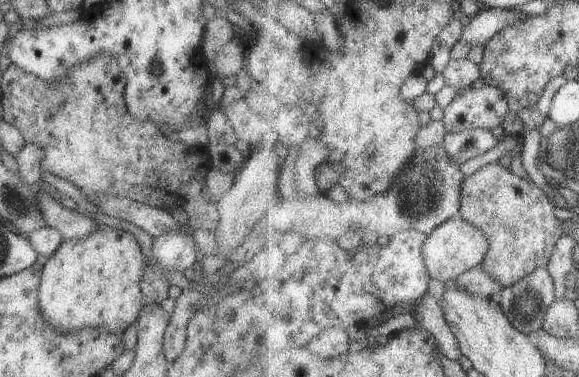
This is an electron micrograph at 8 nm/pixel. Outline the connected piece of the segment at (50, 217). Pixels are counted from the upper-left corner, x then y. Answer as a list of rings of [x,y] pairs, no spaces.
[[[37,188],[36,196],[40,202],[40,210],[46,225],[58,229],[65,240],[85,237],[88,233],[101,227],[95,219],[91,219],[88,215],[68,210],[65,205],[43,189]]]

